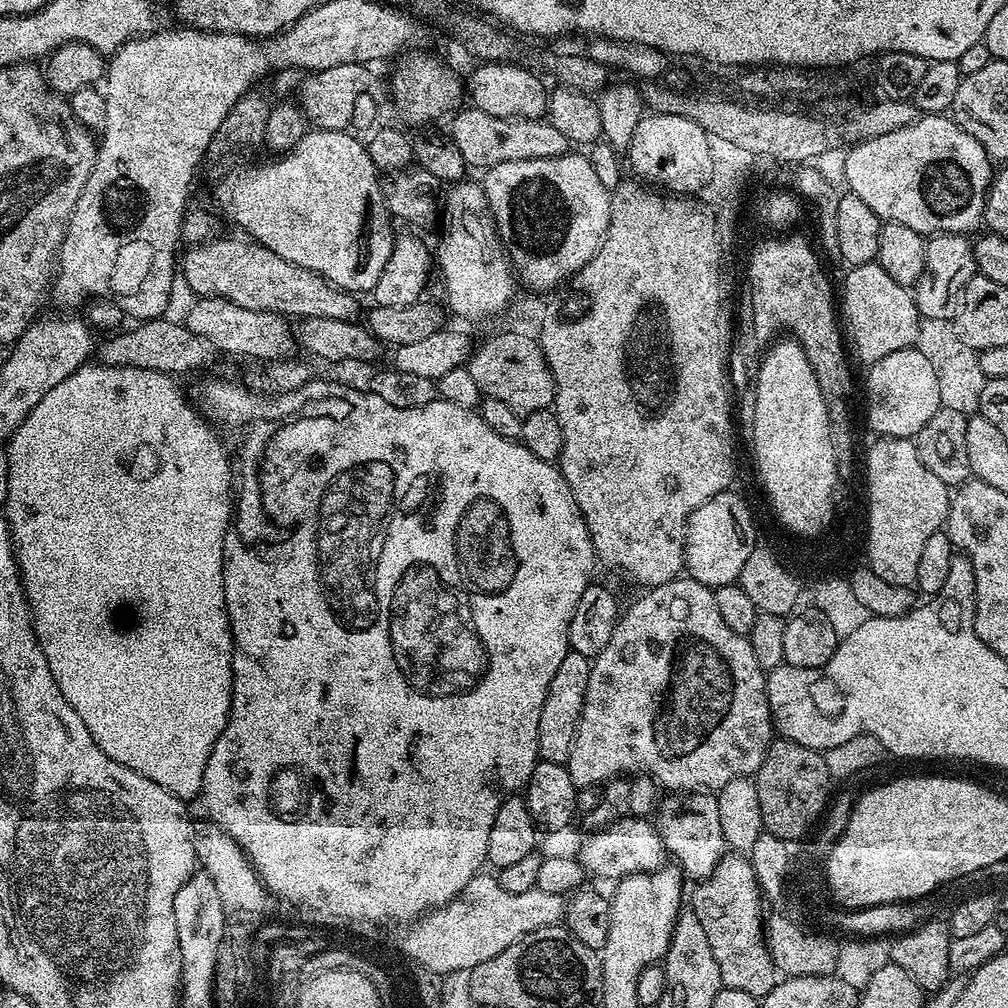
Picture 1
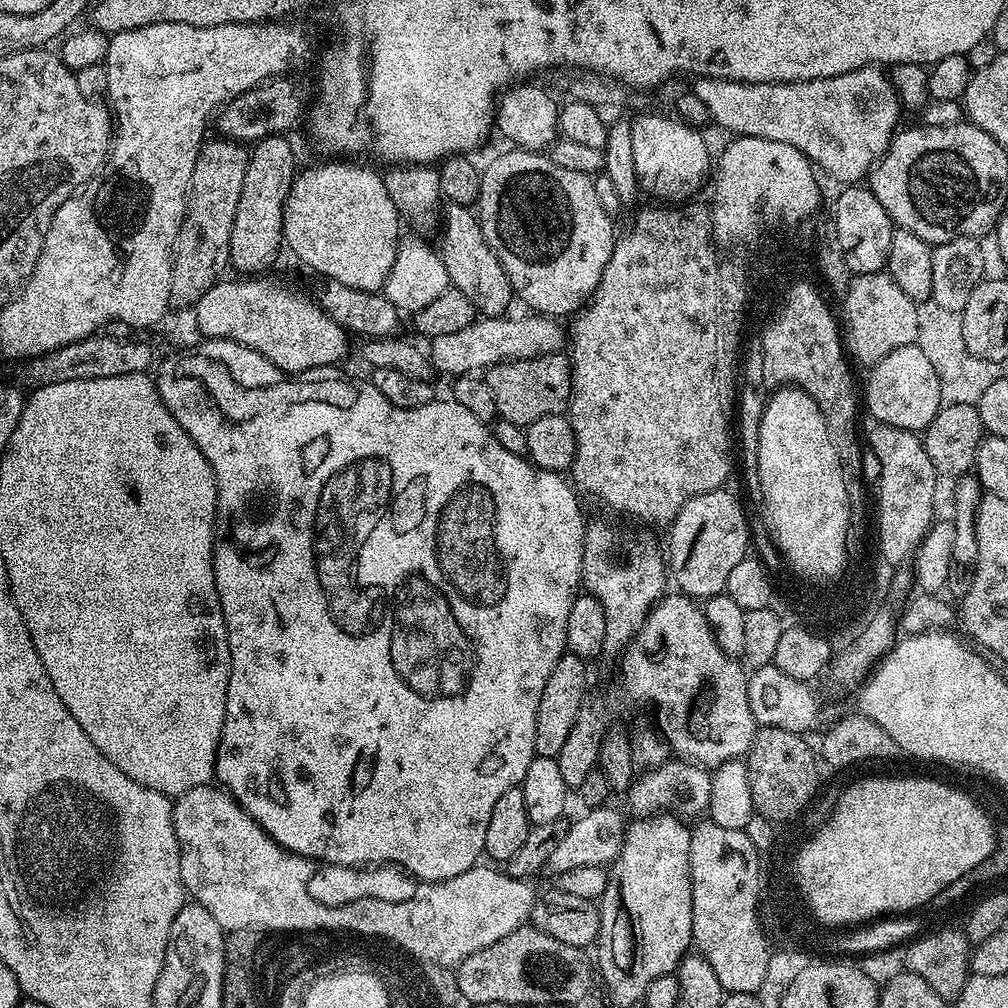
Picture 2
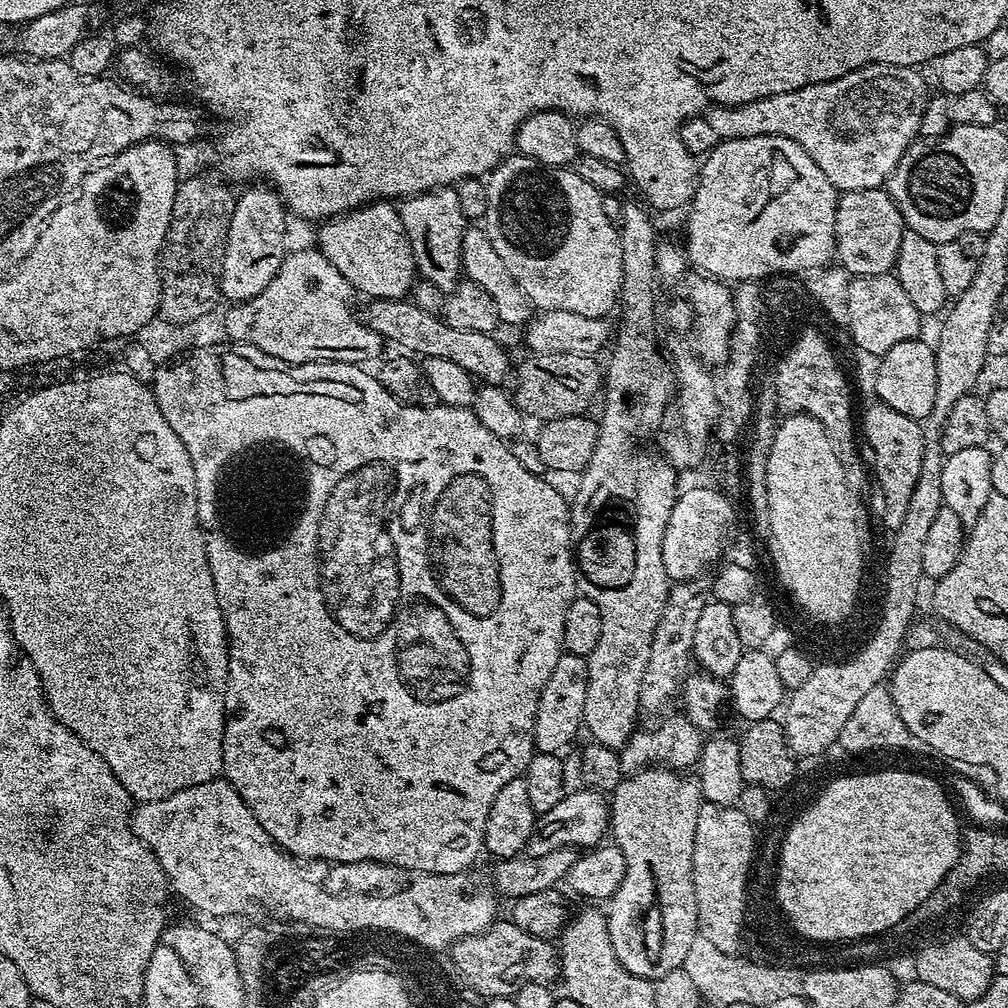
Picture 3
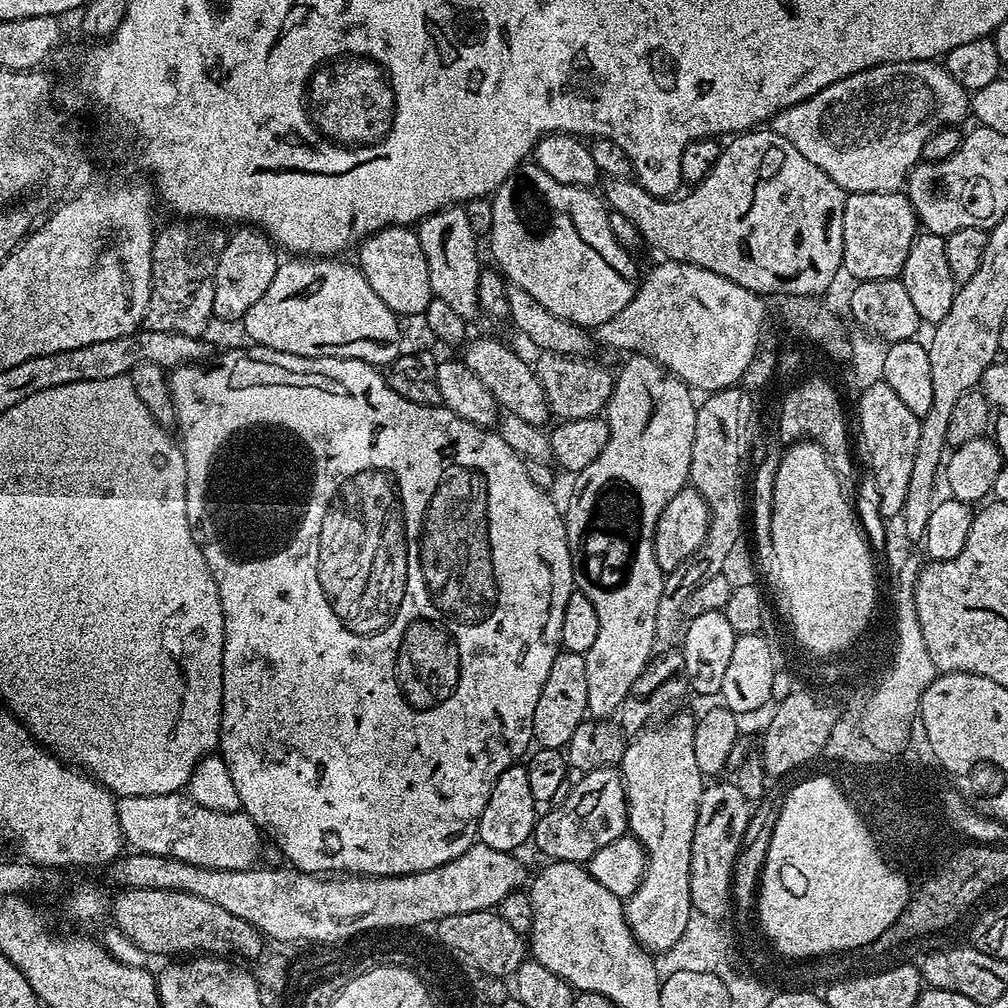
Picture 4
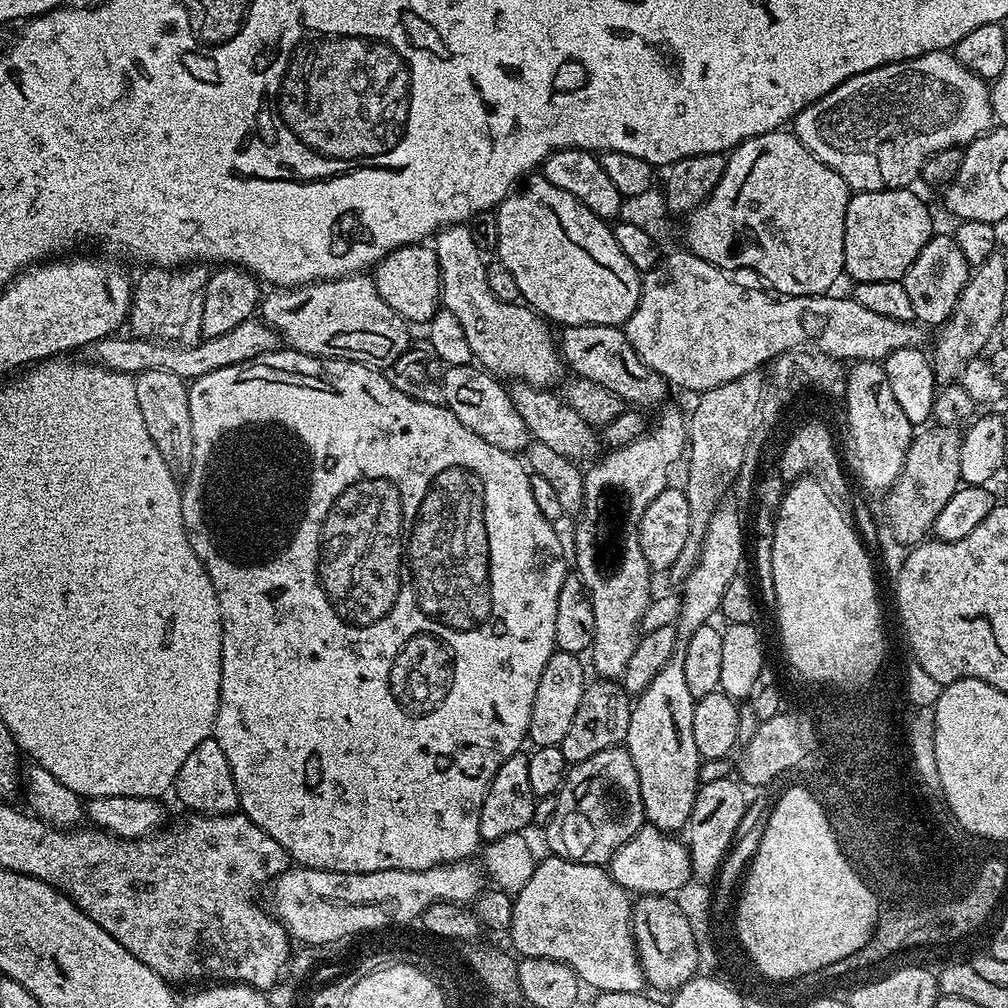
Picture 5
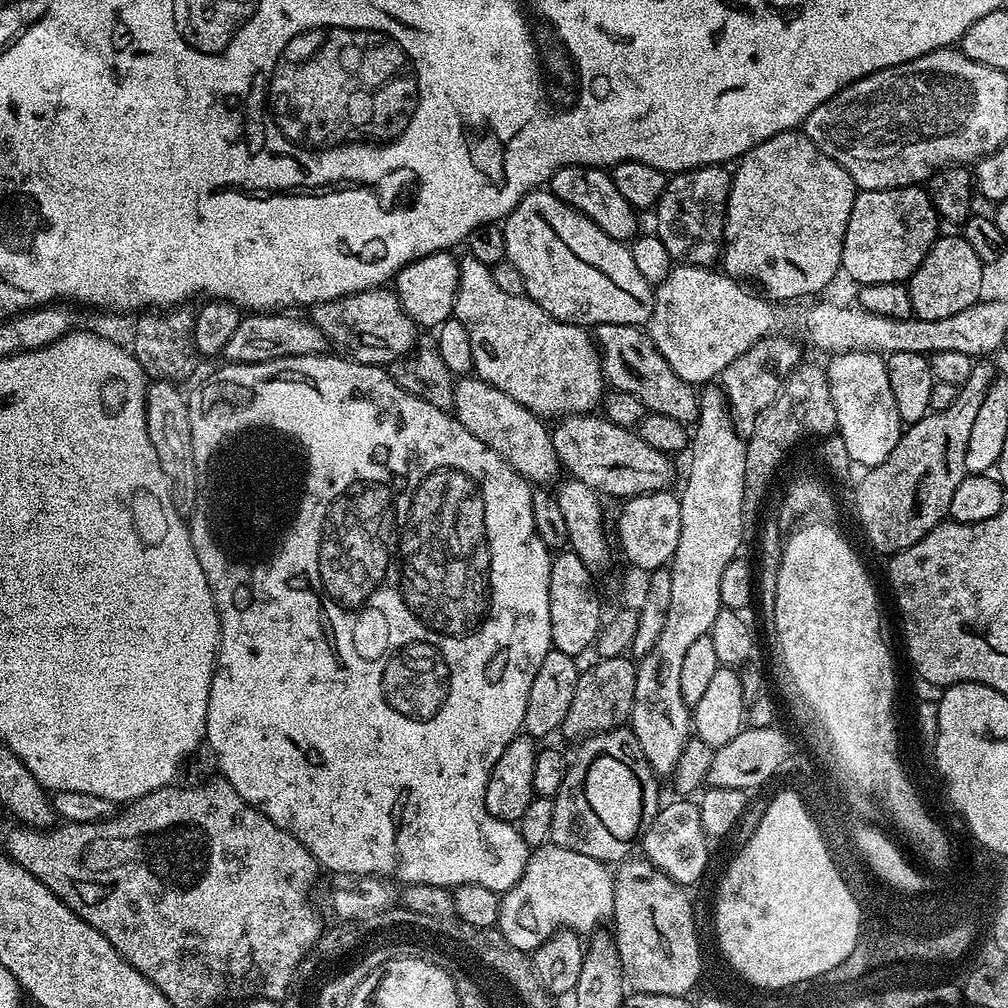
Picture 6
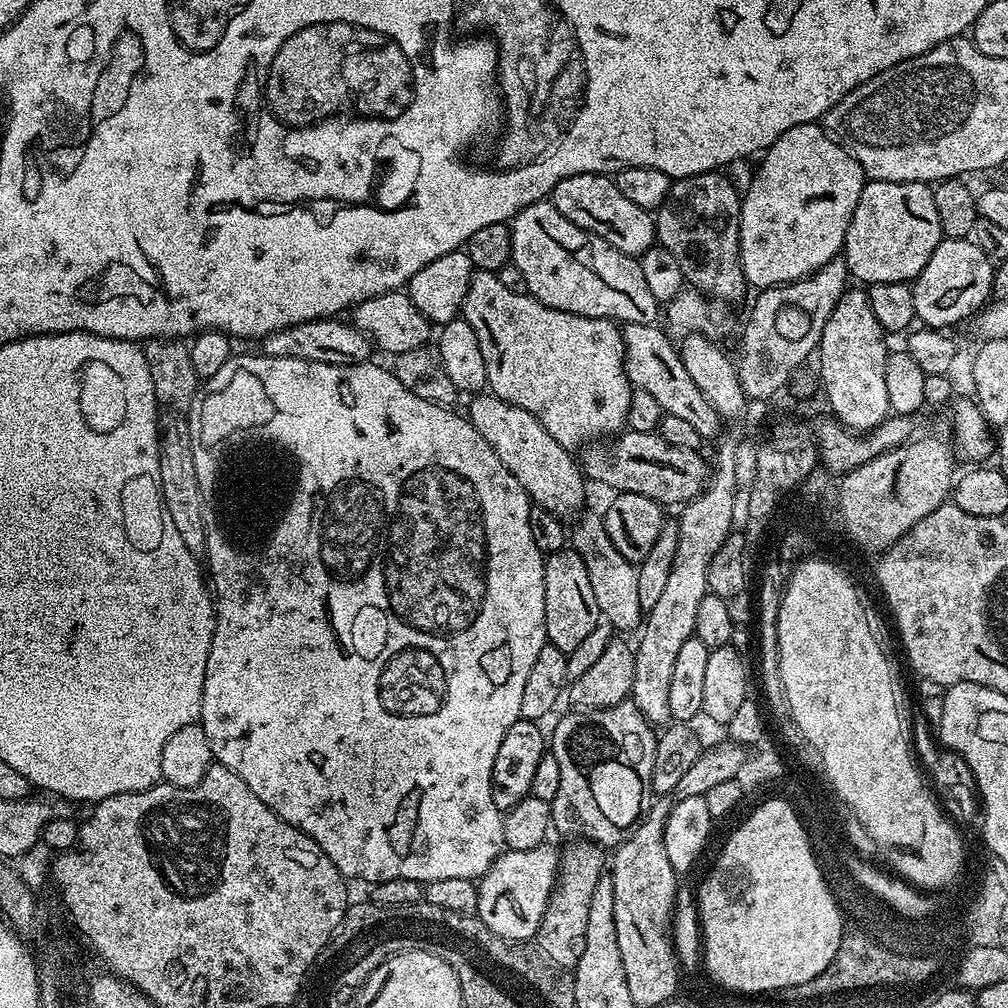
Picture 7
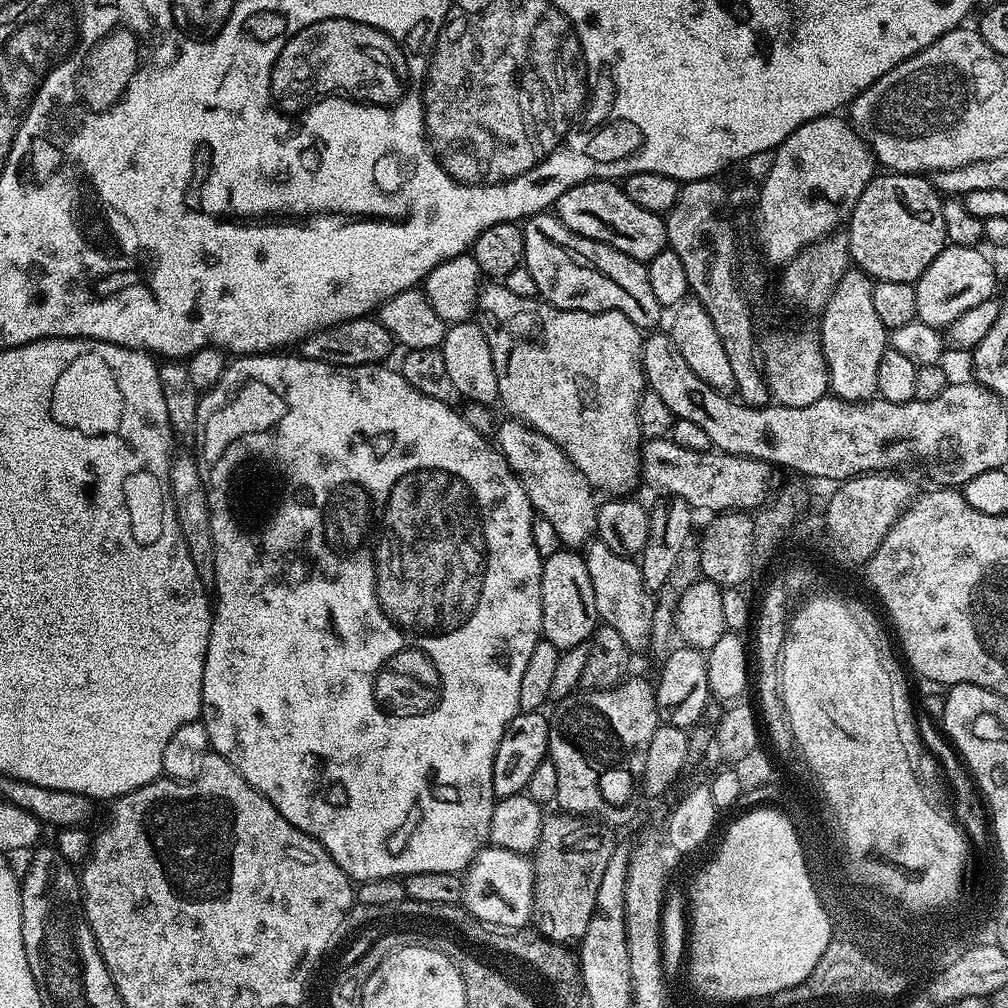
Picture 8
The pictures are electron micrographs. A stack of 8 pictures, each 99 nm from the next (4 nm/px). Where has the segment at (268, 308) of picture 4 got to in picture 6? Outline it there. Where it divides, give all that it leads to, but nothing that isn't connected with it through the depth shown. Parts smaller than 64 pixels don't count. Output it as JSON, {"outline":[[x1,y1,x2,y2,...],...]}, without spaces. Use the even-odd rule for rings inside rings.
{"outline":[[384,286,317,304,311,312,310,319,322,330,325,341,341,344,343,351,359,364,387,366,406,354,418,339,418,325,406,314,395,291]]}

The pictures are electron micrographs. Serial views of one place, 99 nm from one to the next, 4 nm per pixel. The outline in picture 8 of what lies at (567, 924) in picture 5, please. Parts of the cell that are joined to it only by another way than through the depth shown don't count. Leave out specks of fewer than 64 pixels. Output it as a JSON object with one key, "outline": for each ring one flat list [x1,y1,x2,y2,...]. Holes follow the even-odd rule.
{"outline":[[485,846,469,861,462,876,462,904,470,915,501,928,522,928,532,918,532,862,527,855]]}

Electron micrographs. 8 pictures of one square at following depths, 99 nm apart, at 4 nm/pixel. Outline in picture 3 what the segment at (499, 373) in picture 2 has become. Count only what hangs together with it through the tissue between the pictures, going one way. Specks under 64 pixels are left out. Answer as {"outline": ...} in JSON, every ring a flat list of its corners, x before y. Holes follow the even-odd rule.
{"outline":[[528,354,520,365,515,365,514,380,516,376,516,392,514,391,514,401,517,408,525,417,533,416,537,422,545,422,552,419,566,418,567,416,579,416,587,413,588,407,592,404,592,399,597,399,602,388,602,368,591,356,582,354]]}

